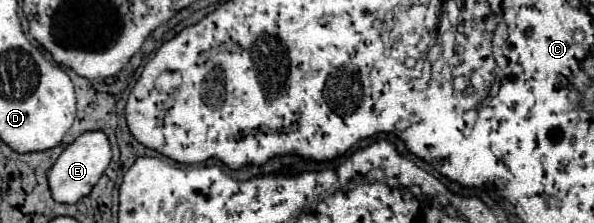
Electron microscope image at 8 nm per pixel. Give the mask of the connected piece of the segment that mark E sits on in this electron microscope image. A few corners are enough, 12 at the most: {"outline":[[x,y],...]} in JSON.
{"outline":[[102,131],[82,133],[48,173],[54,201],[92,191],[112,151]]}

